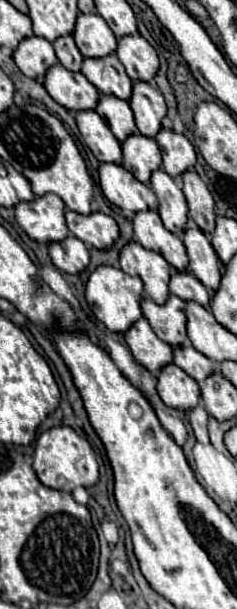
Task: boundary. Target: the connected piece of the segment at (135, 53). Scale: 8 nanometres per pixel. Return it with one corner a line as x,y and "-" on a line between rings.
124,35
118,39
116,57
124,65
132,81
152,81
158,71
158,55
154,47
140,35

